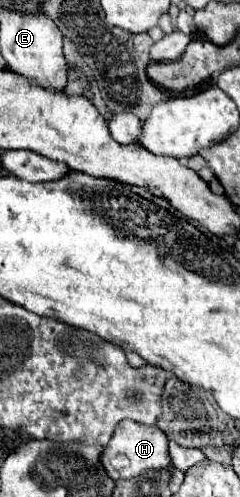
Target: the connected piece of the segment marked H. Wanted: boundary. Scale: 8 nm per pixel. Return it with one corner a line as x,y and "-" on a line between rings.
122,420
114,430
112,440
106,444
106,450
102,454
102,464
114,480
132,478
142,474
144,470
164,468
170,464
168,438
162,430
158,430
158,426
144,426
134,420

